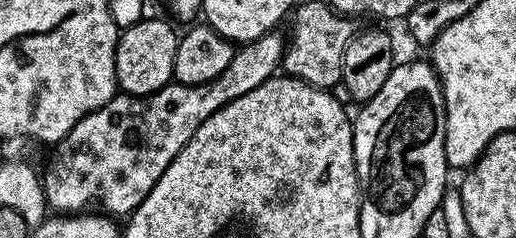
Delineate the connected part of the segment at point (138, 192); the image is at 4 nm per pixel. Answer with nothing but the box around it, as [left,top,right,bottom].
[41,32,288,216]

